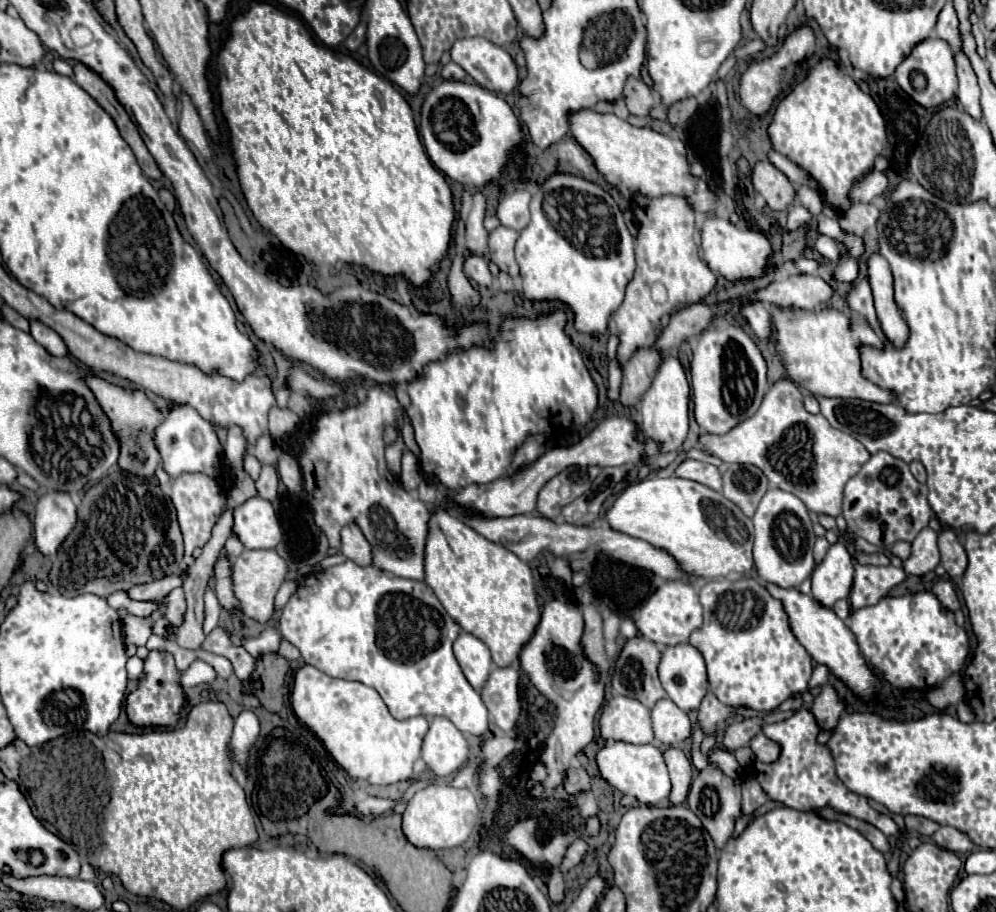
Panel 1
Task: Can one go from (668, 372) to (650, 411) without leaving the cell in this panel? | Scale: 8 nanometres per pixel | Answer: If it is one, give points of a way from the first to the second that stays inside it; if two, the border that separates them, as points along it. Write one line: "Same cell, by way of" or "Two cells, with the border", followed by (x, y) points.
Same cell, by way of (657, 392)

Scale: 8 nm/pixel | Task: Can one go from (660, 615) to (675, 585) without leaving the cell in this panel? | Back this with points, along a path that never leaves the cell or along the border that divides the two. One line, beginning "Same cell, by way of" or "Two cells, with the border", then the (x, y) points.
Same cell, by way of (664, 595)

